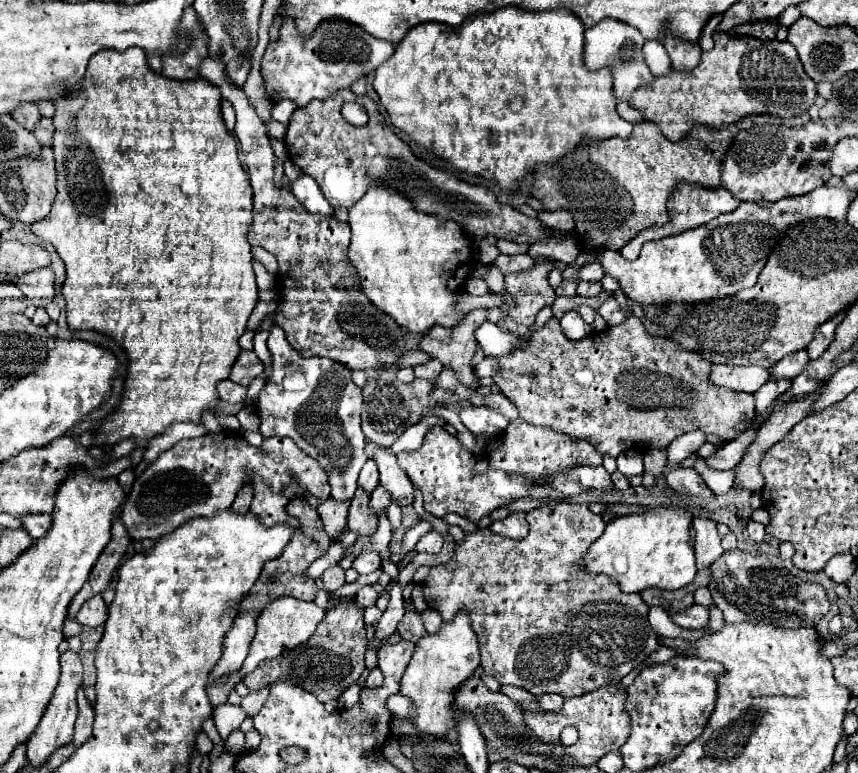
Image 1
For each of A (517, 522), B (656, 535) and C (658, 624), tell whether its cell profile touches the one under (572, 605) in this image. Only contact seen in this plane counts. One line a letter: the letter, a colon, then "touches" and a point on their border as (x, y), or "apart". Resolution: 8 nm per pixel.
A: touches (510, 537)
B: touches (602, 574)
C: touches (650, 625)

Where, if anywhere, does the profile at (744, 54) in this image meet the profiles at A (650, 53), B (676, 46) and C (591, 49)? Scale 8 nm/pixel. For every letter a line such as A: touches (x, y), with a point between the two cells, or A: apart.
A: touches (664, 76)
B: touches (689, 70)
C: touches (641, 87)

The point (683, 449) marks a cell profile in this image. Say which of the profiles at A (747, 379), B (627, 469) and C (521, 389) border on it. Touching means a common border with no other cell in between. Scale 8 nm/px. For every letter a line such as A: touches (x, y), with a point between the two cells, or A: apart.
A: apart
B: apart
C: touches (686, 433)

